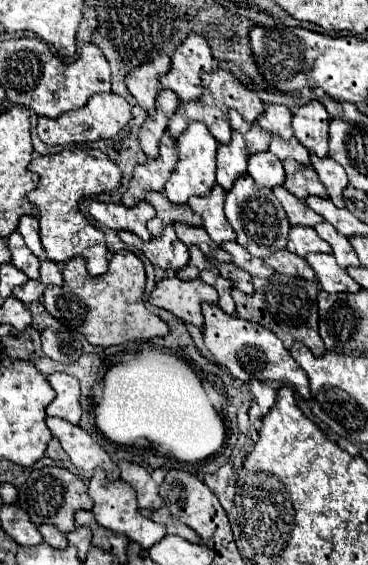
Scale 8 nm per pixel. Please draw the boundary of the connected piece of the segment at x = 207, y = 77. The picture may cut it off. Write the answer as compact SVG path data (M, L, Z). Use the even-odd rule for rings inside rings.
M212 70L212 72L204 72L202 74L202 86L204 86L204 94L198 98L198 100L192 100L192 102L180 102L178 110L174 112L174 116L170 118L168 122L168 128L172 132L172 138L176 140L180 136L180 132L188 126L188 122L202 122L208 126L208 130L216 136L218 142L228 142L230 140L230 134L232 134L232 128L228 124L228 110L234 108L242 114L242 118L246 122L254 122L262 112L264 112L264 104L262 100L256 96L256 92L244 88L244 84L228 70Z

